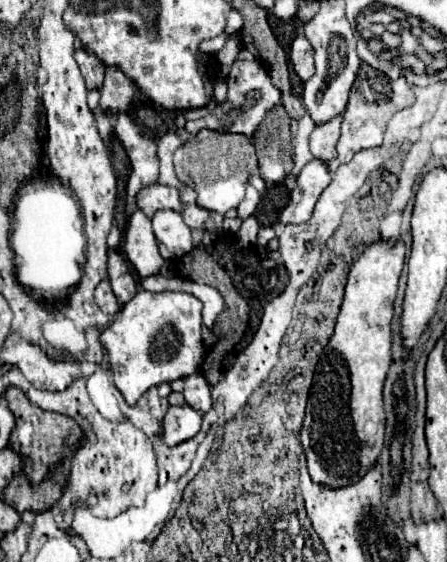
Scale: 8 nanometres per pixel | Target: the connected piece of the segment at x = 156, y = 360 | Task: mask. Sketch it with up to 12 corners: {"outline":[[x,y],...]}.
{"outline":[[139,290],[101,332],[133,406],[199,372],[201,300]]}

